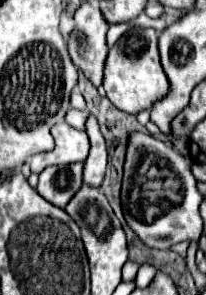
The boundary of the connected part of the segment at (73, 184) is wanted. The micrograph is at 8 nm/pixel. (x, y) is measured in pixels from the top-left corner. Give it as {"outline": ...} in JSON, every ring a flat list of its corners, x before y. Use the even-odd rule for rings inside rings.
{"outline":[[72,163,60,167,46,167,40,173,36,191,46,201,64,209,80,185,82,185,82,163]]}

